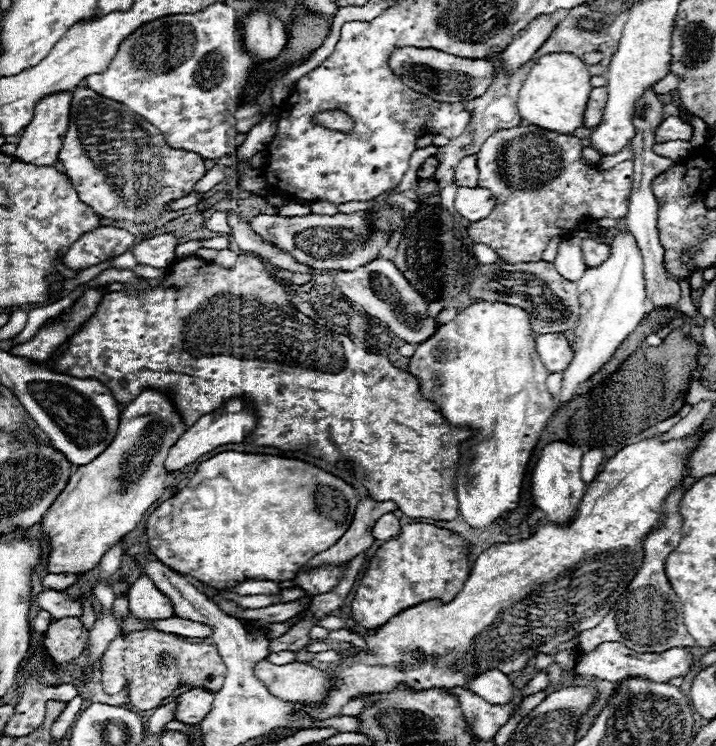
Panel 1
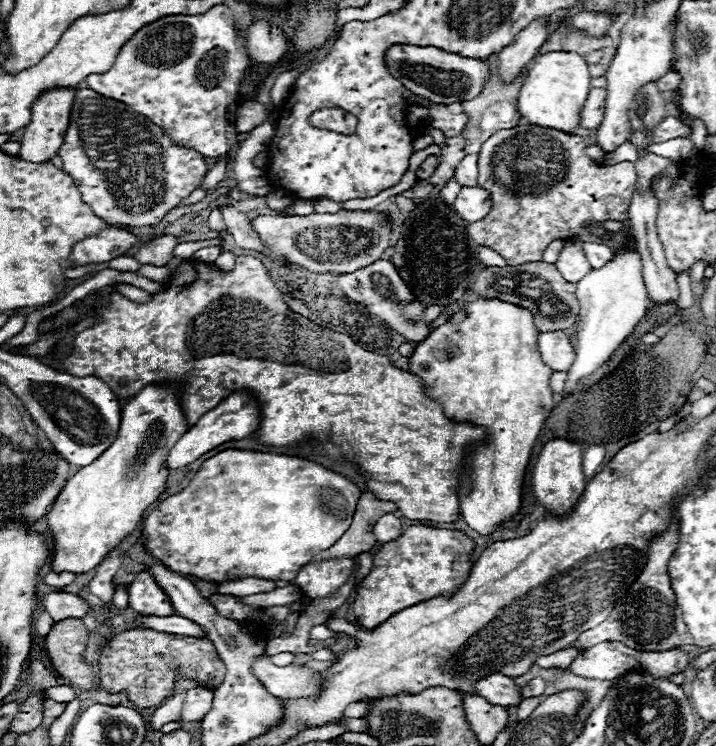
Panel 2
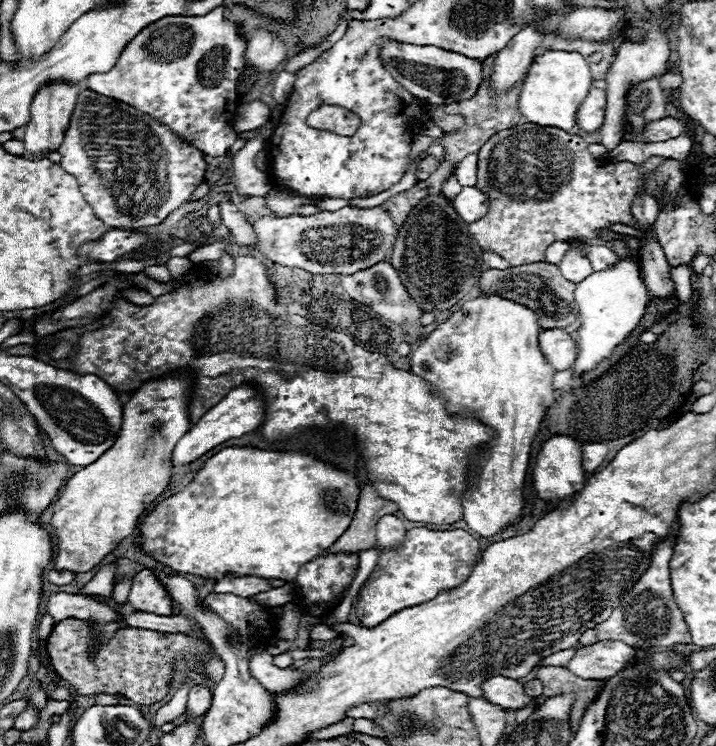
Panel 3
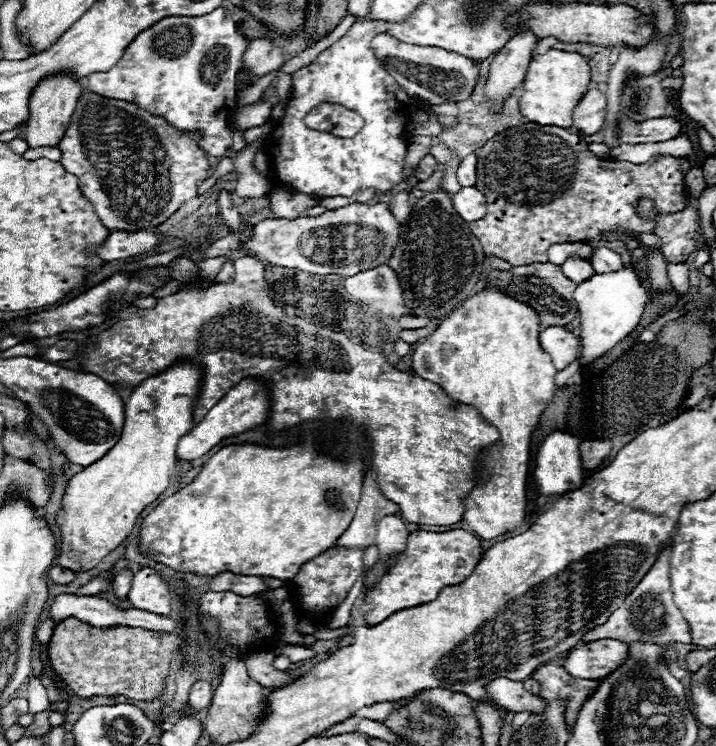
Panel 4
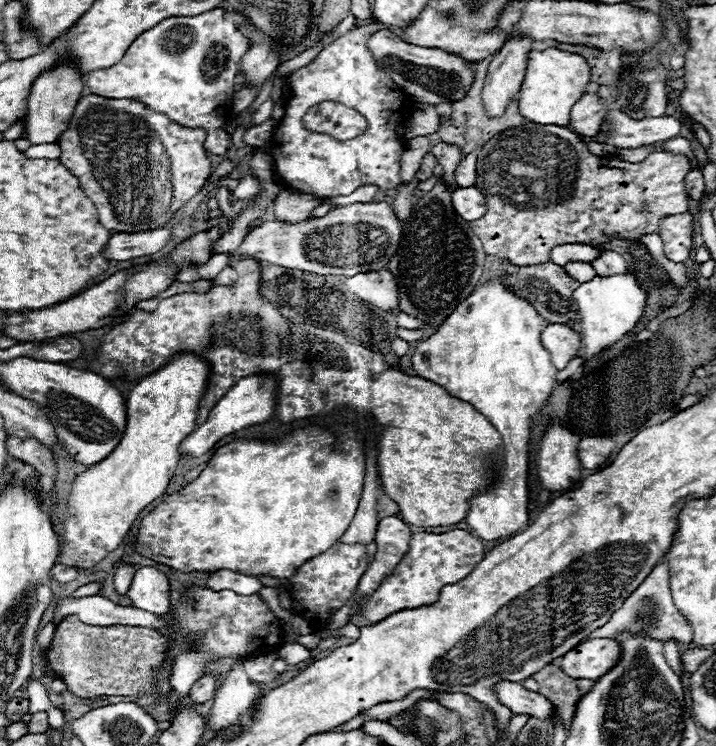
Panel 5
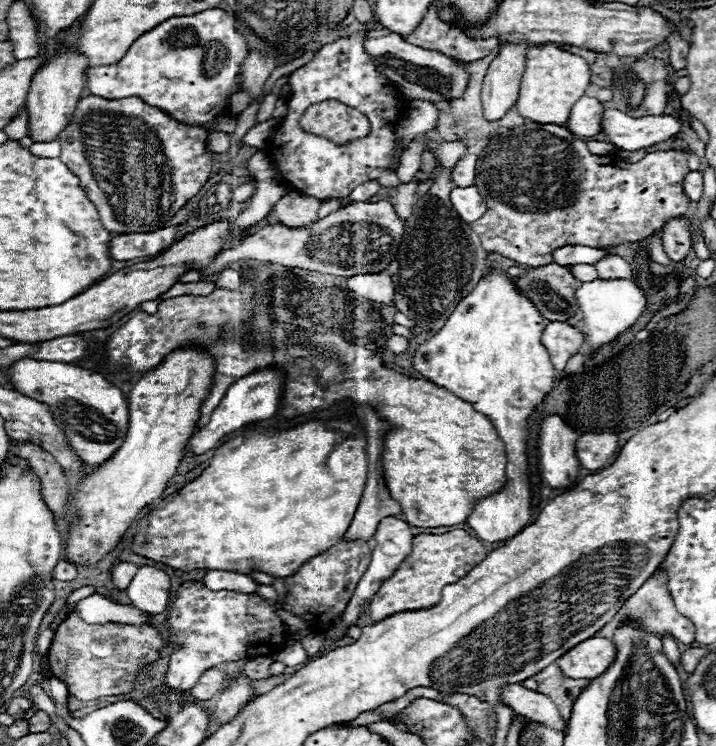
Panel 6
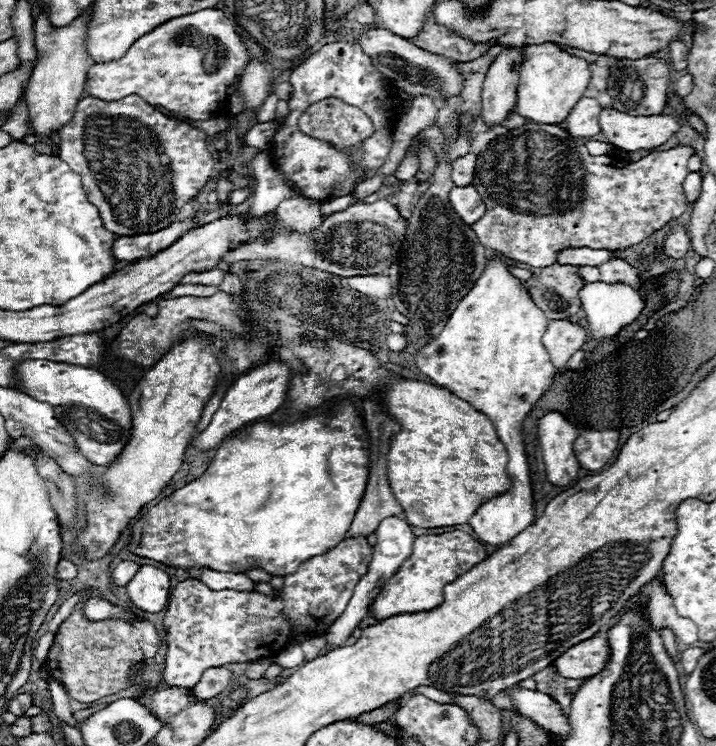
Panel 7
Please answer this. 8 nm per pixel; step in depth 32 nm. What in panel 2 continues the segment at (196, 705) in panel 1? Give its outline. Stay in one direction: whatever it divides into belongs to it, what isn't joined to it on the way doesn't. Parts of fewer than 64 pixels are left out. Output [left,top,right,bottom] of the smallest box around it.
[182,686,214,722]

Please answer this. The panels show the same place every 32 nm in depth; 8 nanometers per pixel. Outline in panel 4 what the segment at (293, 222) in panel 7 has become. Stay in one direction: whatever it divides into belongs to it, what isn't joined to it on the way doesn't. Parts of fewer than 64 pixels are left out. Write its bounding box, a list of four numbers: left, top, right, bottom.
[270,190,318,220]

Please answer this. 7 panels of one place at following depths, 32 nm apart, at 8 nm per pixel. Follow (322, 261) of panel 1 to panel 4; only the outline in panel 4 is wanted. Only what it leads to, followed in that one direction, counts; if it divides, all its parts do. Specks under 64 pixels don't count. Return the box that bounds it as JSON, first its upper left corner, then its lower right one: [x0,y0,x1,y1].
[246,202,400,276]

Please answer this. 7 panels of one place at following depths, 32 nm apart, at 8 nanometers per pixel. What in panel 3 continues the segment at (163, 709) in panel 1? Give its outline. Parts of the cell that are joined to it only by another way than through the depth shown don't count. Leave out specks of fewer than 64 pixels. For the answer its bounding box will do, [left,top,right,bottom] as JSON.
[154,684,188,726]

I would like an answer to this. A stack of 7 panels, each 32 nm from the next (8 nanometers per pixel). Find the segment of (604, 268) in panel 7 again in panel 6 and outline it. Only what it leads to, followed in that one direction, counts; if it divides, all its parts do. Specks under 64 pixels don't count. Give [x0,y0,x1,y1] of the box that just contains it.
[594,254,636,280]

